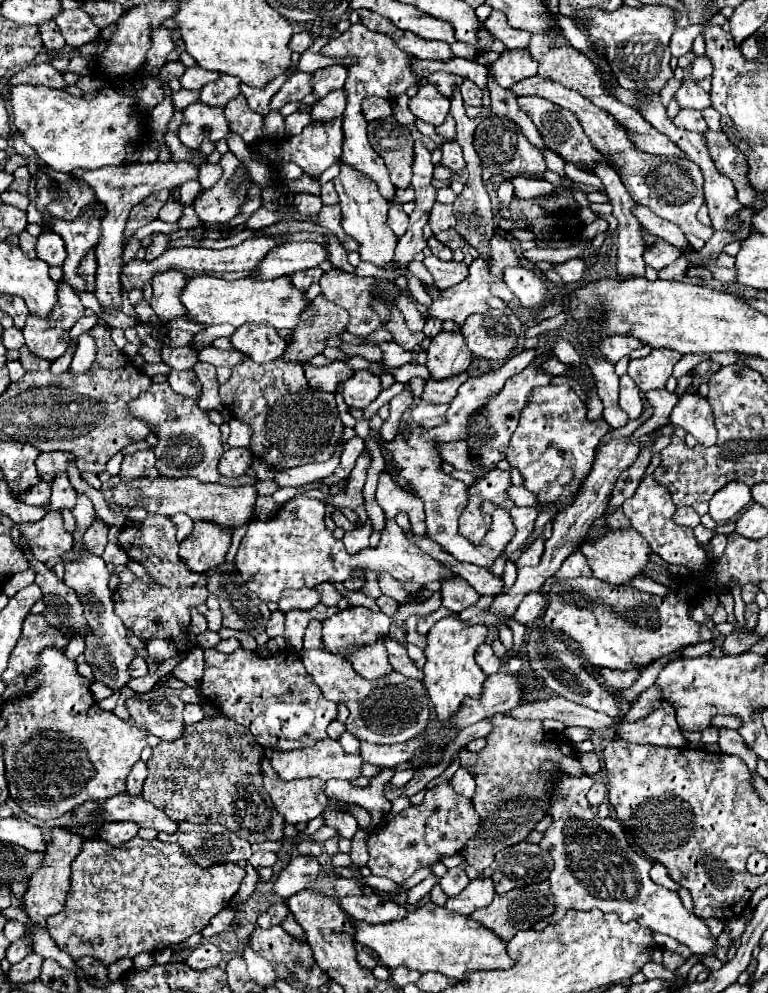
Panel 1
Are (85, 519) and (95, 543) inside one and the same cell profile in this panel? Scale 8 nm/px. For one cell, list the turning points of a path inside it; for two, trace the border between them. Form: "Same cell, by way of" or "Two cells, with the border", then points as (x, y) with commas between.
Two cells, with the border (79, 545), (81, 543), (81, 539), (84, 537), (84, 534), (86, 533), (86, 530), (92, 525), (92, 522), (95, 521)

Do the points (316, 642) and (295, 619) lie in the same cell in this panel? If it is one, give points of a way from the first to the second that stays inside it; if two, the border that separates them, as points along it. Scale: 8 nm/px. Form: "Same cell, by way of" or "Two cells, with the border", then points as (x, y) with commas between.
Two cells, with the border (303, 650), (304, 634), (306, 628), (308, 627), (308, 624), (310, 623), (310, 620), (313, 620)

